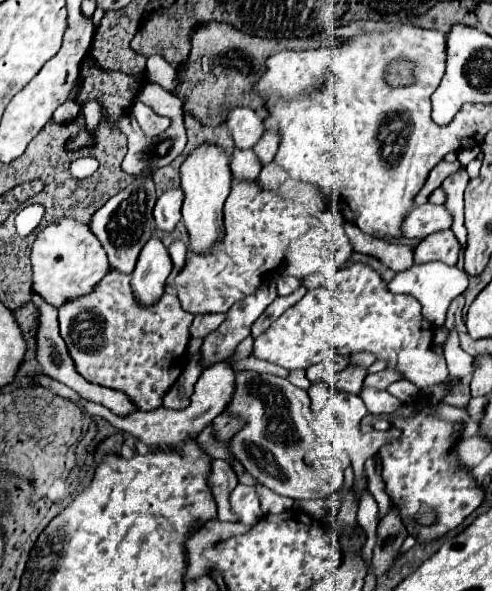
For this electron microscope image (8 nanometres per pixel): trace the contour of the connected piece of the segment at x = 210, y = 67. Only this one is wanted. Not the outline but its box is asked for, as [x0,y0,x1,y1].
[177,22,319,126]

